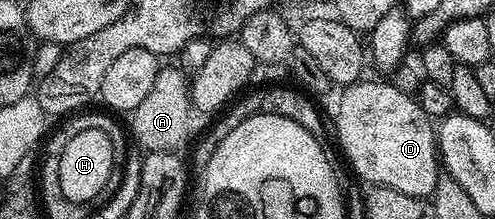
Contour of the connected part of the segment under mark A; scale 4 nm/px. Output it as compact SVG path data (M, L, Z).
M176 65L161 66L153 88L150 89L150 93L146 93L146 98L130 112L130 119L132 119L131 138L136 138L144 146L145 152L179 152L181 150L179 147L186 146L188 142L189 146L193 140L203 135L210 123L209 112L200 111L192 103L189 76Z

